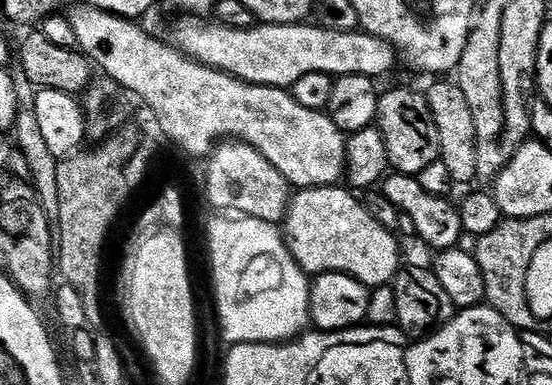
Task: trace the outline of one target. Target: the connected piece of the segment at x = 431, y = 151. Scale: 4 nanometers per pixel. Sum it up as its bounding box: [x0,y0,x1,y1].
[374,87,441,175]

